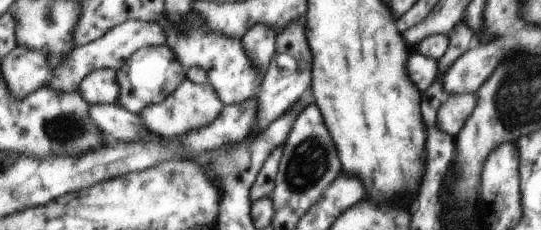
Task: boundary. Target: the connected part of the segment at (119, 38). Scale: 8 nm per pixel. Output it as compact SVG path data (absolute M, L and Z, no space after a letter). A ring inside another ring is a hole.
M129 20L119 24L106 35L87 45L75 46L70 52L70 58L54 70L54 75L49 79L46 86L54 89L58 94L73 93L78 91L82 81L96 69L114 69L116 72L122 68L135 52L144 47L155 47L166 45L166 39L161 24L152 21Z

